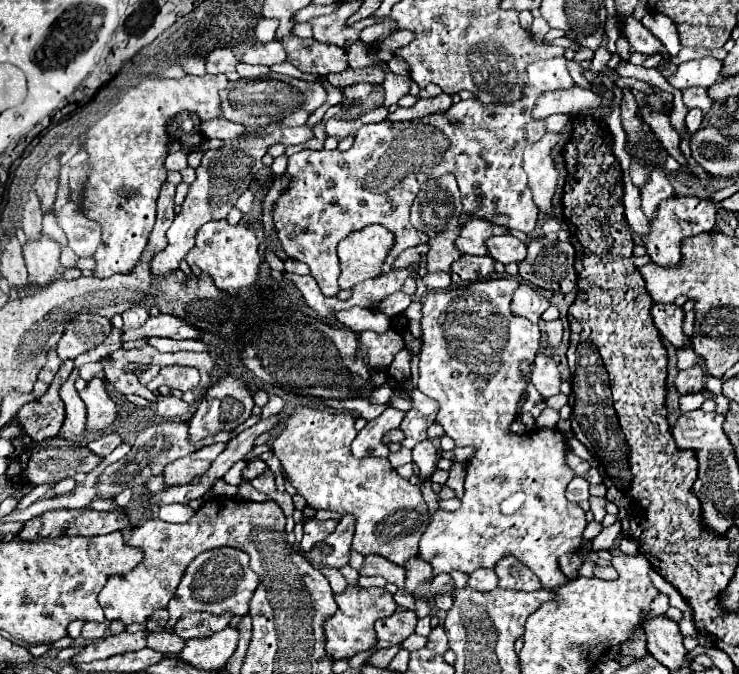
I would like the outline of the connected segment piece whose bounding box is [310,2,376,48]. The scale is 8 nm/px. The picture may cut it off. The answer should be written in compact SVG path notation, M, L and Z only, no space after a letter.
M342 2L342 6L334 14L312 18L310 24L312 24L312 30L314 30L314 38L320 40L320 42L336 44L340 48L348 48L358 38L358 34L364 26L370 26L370 24L376 22L376 20L368 18L368 20L356 22L352 26L346 26L346 18L352 16L352 12L356 12L356 8L360 4L362 2Z

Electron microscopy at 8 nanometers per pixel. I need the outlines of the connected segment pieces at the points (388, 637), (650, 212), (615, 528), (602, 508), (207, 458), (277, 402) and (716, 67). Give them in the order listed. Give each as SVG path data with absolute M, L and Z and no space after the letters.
M398 610L392 616L376 620L376 636L378 644L376 648L388 648L392 644L404 642L410 634L414 634L418 616L414 610Z
M654 168L648 184L640 188L640 192L642 192L642 210L650 220L654 220L660 202L674 196L674 186L670 184L662 168Z
M617 519L613 525L603 528L600 534L592 540L592 551L597 552L598 550L609 550L613 546L614 541L620 532L621 522Z
M590 496L590 510L592 510L596 522L602 522L602 518L604 518L604 514L606 514L606 502L608 502L608 500L606 500L604 496L602 496L602 498Z
M212 444L212 446L204 446L176 462L170 462L162 476L164 476L164 484L168 486L180 486L180 484L190 484L194 478L202 476L210 464L216 460L216 456L226 448L226 444Z
M270 396L268 404L262 408L260 418L270 418L270 416L274 416L274 414L280 414L282 408L284 408L284 400L282 400L280 396Z
M702 58L684 62L678 66L678 70L668 78L668 82L678 88L690 88L690 86L708 86L718 80L720 74L720 60L716 58Z

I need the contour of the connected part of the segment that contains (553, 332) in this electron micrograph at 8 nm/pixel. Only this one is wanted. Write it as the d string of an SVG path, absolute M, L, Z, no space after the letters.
M560 320L546 322L546 336L548 336L548 342L556 348L562 340L562 322Z

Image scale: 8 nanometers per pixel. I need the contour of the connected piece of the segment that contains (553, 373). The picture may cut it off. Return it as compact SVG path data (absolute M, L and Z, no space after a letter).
M538 354L534 360L534 372L532 372L532 384L536 386L536 390L544 398L550 398L560 392L560 382L562 378L560 378L556 362L550 356Z

